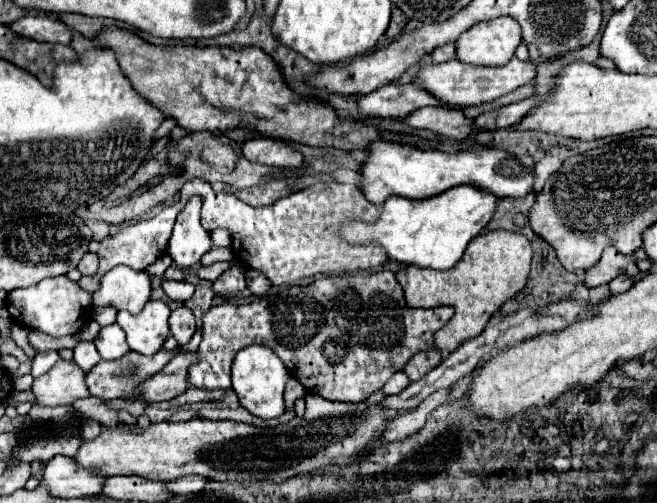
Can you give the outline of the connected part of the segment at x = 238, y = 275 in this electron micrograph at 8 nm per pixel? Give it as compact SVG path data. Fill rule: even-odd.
M232 266L230 270L226 270L214 284L214 294L226 294L226 296L232 296L240 290L246 288L246 276L244 276L244 270Z

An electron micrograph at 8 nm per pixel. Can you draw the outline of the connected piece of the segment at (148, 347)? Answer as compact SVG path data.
M150 300L138 316L120 310L116 322L126 332L130 350L150 356L156 354L170 336L168 316L170 316L170 308L166 302Z

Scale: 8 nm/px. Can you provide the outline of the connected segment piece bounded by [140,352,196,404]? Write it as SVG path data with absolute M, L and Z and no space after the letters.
M180 352L176 358L172 358L158 374L154 374L152 378L148 378L142 388L140 388L140 398L146 400L146 404L154 404L154 402L162 402L162 400L172 400L174 396L178 396L180 392L186 392L188 384L188 368L196 362L196 352Z

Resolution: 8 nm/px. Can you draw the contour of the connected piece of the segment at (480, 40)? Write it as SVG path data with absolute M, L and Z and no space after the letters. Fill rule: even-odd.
M494 18L474 24L456 40L460 62L480 66L502 66L514 56L522 42L520 26L512 18Z

